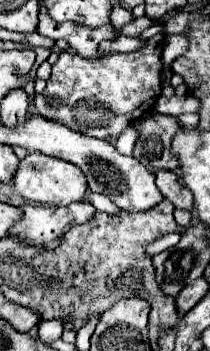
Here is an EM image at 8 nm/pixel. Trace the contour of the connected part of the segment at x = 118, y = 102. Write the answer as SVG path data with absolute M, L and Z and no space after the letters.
M154 35L138 51L110 53L92 61L72 51L64 51L52 67L52 77L48 79L44 93L34 97L34 107L42 117L60 121L88 137L114 143L132 121L154 109L162 89L162 49L164 35Z

